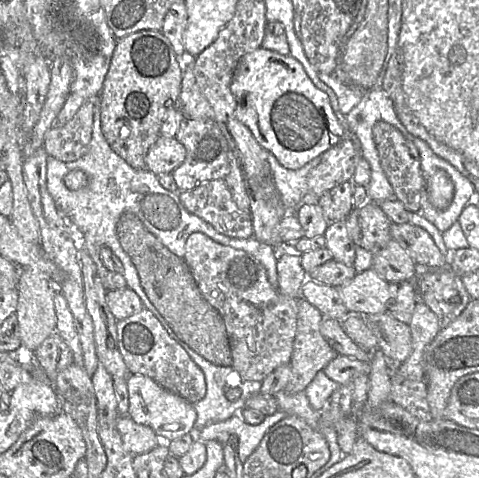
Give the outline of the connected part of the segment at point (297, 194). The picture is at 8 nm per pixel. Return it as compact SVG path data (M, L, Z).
M271 153L268 154L275 187L286 211L295 214L295 210L303 204L303 198L308 193L308 175L320 159L321 156L318 156L302 168L290 170L283 167Z

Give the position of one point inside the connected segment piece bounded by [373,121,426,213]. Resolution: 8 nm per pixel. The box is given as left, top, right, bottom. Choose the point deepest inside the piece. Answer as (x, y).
(400, 159)

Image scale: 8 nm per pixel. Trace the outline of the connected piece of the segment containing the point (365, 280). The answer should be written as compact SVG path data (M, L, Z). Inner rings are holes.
M373 268L357 273L350 282L340 287L340 293L349 314L379 314L387 312L390 306L389 283L379 276Z

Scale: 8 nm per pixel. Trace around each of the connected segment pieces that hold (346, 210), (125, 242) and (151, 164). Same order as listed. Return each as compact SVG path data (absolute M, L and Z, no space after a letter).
M345 182L326 191L317 199L327 222L333 223L345 220L348 214L354 209L353 192L355 184Z
M132 213L120 216L116 230L123 250L136 267L144 292L176 334L212 364L232 367L232 352L224 321L201 294L183 258L169 251Z
M161 135L150 147L145 168L158 174L171 174L186 158L186 149L176 137Z

